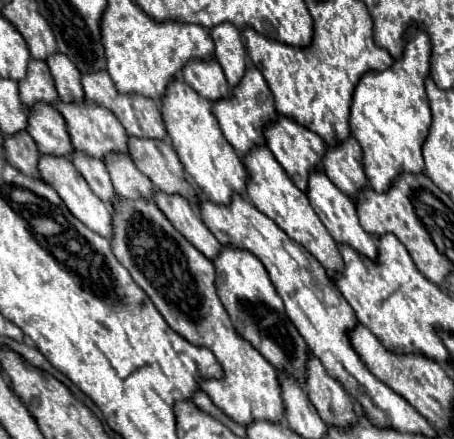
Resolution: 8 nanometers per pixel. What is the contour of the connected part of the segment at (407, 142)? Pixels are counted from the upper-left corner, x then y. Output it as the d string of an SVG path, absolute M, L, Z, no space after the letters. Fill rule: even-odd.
M408 31L404 57L384 73L366 73L352 99L350 129L364 151L364 169L376 193L390 189L400 173L424 173L422 145L428 137L432 111L424 81L430 75L430 37L422 31Z

